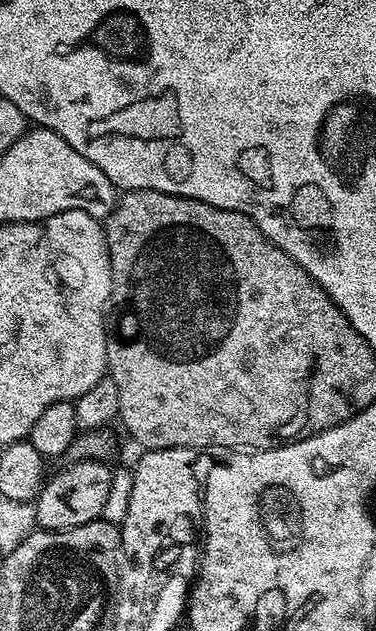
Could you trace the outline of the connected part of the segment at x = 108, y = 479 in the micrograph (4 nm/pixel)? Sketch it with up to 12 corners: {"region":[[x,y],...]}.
{"region":[[73,460],[35,499],[36,527],[102,519],[114,469]]}

